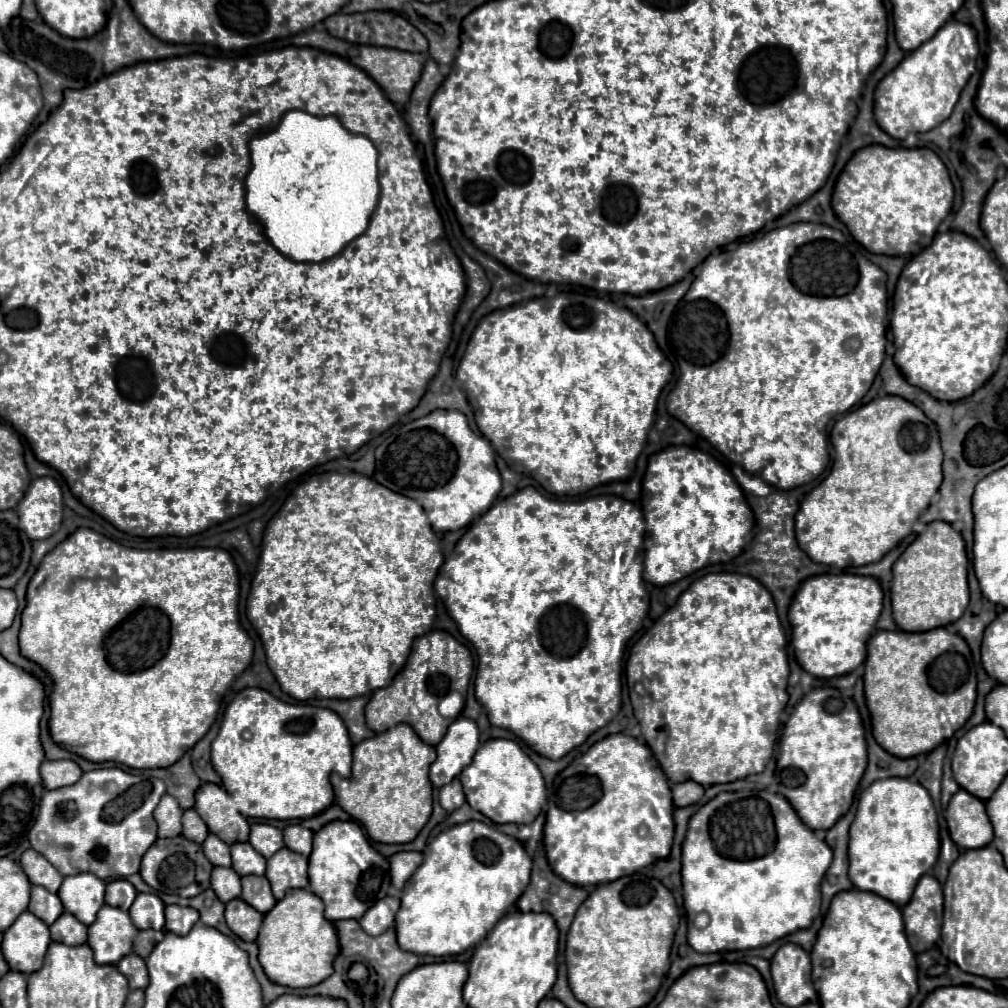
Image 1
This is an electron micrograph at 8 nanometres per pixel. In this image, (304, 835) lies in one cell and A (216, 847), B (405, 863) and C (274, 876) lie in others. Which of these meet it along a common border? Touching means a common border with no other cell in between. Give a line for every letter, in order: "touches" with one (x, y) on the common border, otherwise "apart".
A: apart
B: apart
C: touches (295, 851)

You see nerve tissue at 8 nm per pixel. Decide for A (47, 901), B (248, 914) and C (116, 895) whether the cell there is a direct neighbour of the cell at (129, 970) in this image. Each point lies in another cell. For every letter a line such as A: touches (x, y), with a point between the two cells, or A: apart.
A: apart
B: apart
C: apart

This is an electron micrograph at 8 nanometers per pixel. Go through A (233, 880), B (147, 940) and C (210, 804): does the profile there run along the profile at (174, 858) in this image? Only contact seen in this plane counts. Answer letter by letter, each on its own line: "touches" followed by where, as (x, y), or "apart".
A: touches (209, 877)
B: apart
C: apart

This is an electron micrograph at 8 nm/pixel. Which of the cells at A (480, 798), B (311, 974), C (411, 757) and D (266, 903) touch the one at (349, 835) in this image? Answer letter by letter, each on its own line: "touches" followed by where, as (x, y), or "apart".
A: apart
B: touches (322, 903)
C: touches (362, 828)
D: apart

